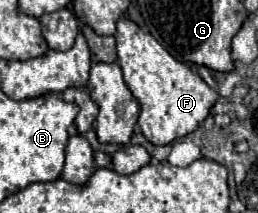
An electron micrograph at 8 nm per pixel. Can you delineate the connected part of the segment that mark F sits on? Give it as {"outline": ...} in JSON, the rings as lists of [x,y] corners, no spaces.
{"outline":[[[128,18],[116,22],[116,48],[118,64],[122,66],[124,80],[140,102],[138,126],[142,134],[156,146],[172,144],[178,138],[194,132],[208,116],[216,102],[216,90],[212,90],[185,62],[178,62],[150,32],[144,32]]]}

